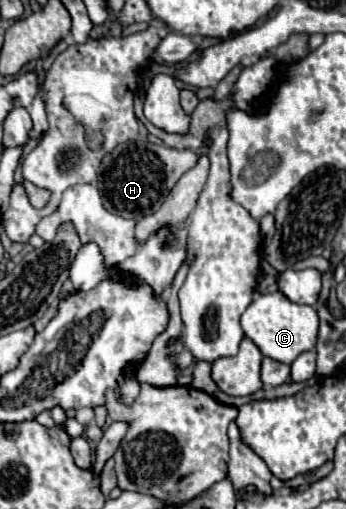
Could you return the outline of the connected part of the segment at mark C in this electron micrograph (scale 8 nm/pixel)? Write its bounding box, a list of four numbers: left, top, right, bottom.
[240,292,318,364]

